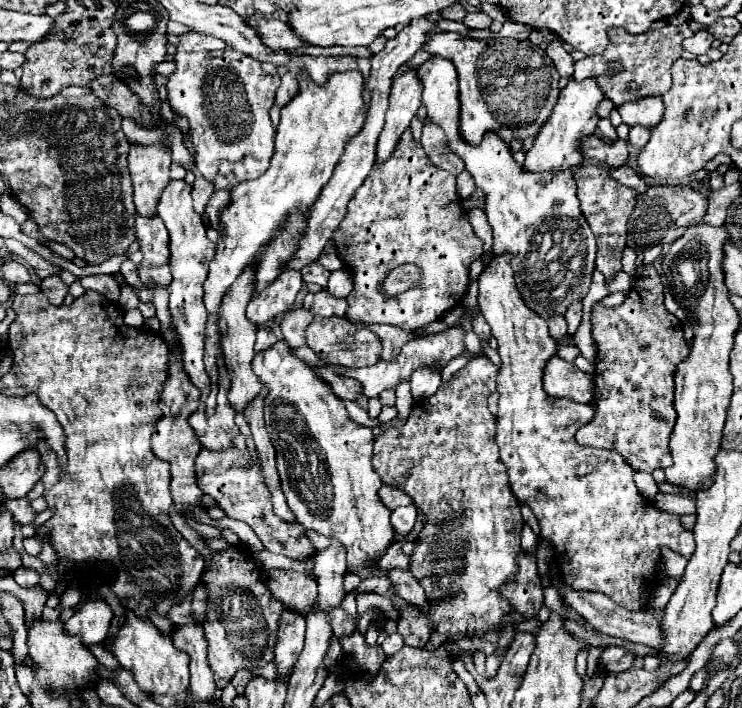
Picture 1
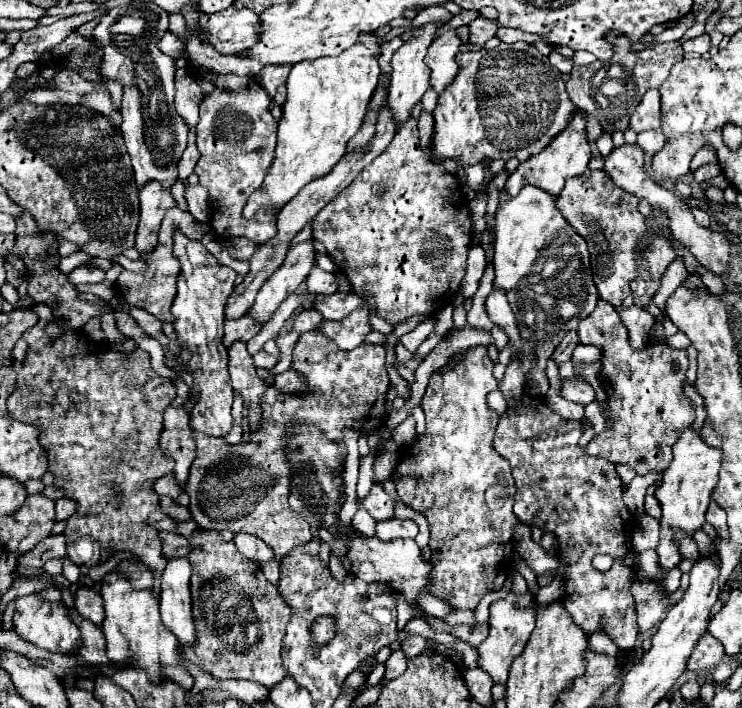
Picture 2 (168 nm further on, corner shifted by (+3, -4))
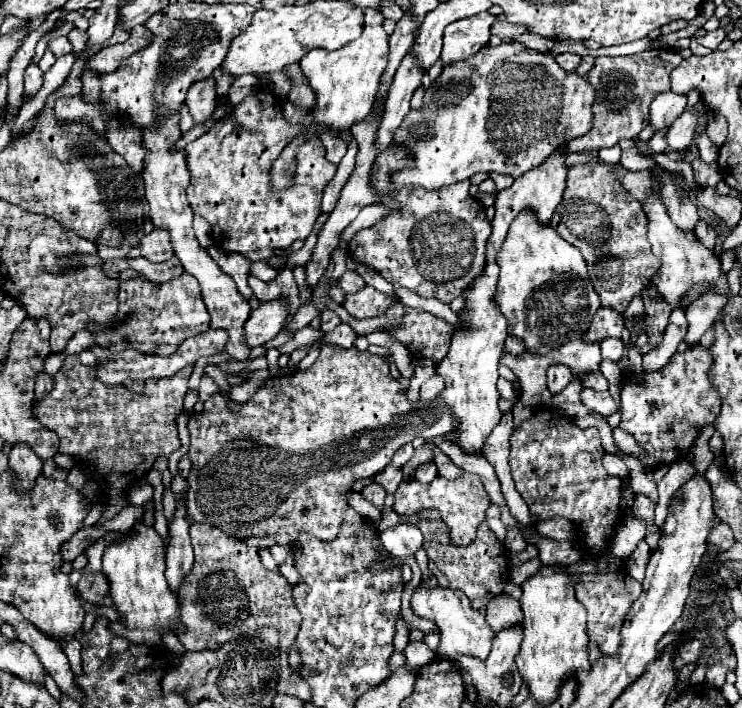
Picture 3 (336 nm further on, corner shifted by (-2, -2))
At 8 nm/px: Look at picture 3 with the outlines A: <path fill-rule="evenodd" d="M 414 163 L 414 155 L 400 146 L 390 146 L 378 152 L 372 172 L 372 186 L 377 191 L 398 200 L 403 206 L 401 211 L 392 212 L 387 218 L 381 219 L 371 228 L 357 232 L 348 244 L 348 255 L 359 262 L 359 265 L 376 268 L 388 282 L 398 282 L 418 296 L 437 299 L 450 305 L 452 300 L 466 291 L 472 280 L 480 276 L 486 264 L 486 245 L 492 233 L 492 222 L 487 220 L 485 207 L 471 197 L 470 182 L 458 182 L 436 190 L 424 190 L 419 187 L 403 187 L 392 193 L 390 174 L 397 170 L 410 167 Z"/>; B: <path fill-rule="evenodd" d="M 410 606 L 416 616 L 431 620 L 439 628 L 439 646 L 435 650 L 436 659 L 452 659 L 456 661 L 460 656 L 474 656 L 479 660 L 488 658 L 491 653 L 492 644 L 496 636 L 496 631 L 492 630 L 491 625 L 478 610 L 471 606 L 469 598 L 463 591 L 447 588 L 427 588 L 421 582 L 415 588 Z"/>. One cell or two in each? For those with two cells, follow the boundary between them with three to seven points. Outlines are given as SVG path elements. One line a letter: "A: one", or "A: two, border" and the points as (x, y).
A: one
B: one

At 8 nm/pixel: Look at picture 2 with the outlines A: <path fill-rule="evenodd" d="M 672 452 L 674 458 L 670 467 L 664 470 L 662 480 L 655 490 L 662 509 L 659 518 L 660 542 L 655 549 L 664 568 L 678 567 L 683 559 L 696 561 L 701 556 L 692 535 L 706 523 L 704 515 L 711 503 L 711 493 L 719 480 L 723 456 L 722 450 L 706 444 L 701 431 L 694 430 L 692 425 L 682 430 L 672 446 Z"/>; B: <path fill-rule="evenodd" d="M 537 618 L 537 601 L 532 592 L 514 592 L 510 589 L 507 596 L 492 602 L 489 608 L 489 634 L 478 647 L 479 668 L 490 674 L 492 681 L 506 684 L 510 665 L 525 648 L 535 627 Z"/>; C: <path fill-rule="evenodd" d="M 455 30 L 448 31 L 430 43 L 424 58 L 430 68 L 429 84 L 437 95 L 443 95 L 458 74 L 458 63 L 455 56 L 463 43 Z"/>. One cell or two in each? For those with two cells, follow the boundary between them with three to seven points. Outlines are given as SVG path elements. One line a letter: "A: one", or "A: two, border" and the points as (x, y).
A: two, border (691, 536), (685, 534), (680, 529), (674, 529), (671, 532), (682, 559)
B: one
C: one

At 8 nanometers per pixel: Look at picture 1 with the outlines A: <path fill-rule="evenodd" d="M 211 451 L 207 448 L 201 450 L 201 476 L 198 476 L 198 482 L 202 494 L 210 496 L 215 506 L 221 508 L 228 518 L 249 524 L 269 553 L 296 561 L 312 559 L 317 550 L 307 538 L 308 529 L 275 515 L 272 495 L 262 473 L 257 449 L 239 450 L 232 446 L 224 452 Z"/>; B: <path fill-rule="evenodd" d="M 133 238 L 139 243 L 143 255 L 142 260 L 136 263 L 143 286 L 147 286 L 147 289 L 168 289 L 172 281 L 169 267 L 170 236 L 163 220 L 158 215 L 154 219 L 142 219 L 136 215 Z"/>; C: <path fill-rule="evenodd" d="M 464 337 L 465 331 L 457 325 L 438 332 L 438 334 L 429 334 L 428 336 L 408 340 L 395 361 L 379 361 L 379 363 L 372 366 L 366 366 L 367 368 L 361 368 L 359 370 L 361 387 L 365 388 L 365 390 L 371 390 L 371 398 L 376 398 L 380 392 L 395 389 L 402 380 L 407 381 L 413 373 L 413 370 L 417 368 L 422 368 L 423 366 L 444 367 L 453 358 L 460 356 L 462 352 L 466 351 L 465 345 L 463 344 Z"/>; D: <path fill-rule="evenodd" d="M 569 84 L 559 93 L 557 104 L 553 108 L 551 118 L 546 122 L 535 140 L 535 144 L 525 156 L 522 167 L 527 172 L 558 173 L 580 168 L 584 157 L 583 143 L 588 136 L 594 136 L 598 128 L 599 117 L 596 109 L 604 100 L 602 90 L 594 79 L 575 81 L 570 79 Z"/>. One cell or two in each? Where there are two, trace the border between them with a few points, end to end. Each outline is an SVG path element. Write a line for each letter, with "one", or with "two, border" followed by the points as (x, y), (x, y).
A: one
B: one
C: one
D: one

